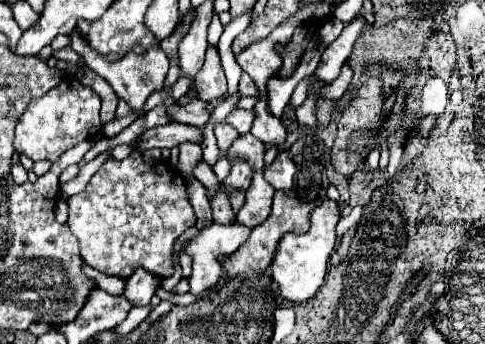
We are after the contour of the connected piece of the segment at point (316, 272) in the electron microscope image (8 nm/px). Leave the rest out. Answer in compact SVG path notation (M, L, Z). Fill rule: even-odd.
M326 199L322 203L322 207L312 211L312 227L308 233L284 235L284 239L280 241L276 259L268 267L268 273L278 283L284 299L294 301L294 303L304 303L310 297L314 297L314 293L322 287L324 275L326 275L326 265L328 265L328 259L330 259L334 245L336 245L336 223L338 223L338 219L340 219L338 203Z

